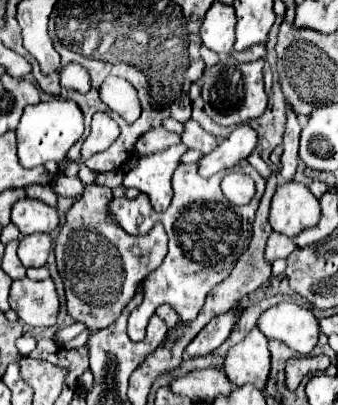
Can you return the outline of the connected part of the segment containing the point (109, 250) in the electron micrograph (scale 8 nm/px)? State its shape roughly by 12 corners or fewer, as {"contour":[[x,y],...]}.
{"contour":[[87,184],[55,246],[67,314],[113,324],[167,254],[125,234]]}

